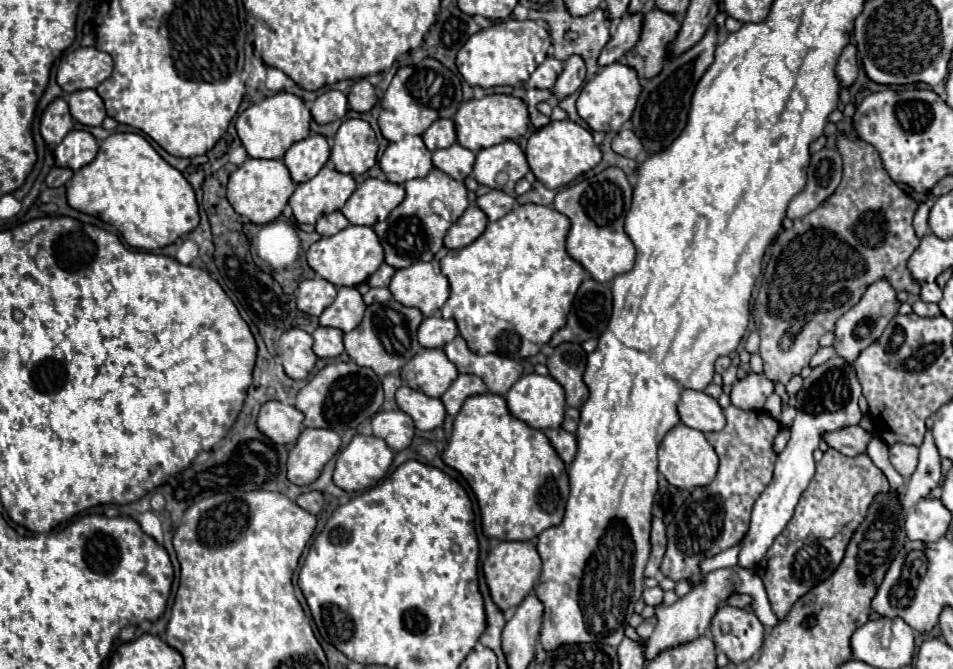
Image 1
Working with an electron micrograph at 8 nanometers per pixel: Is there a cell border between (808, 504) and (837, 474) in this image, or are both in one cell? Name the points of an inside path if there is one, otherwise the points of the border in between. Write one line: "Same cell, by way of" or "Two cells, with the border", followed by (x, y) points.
Same cell, by way of (808, 503), (818, 503), (825, 490)

